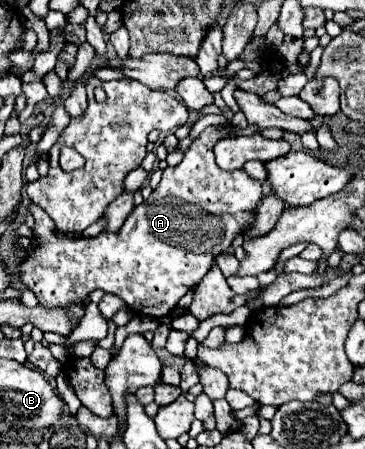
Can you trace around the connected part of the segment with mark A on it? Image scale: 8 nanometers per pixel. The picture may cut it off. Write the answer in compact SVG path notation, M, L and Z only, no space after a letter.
M230 122L220 126L208 126L184 152L184 158L176 166L168 166L162 174L158 188L150 194L146 202L136 206L126 218L124 226L112 234L102 232L96 238L68 238L56 232L54 222L38 206L30 206L36 220L34 240L38 248L20 264L20 276L28 288L38 296L40 306L68 306L74 302L84 302L88 294L96 288L120 296L126 306L138 316L162 318L178 306L178 300L194 288L204 274L214 266L218 254L226 252L238 234L246 234L246 228L254 222L254 208L262 200L262 184L250 178L246 172L226 172L218 168L214 160L214 144L226 136L234 136L228 130L234 128Z

